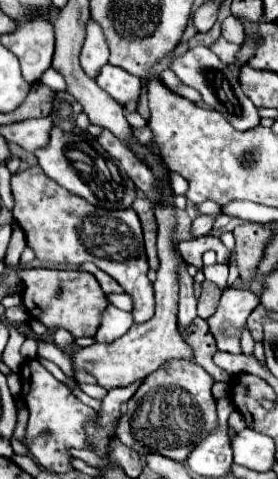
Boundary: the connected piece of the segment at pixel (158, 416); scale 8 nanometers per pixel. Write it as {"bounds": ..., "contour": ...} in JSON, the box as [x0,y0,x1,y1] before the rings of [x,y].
{"bounds":[116,361,216,461],"contour":[[[170,361],[150,373],[128,401],[128,411],[118,421],[116,437],[140,455],[158,453],[174,461],[184,461],[196,441],[216,425],[216,401],[212,397],[214,379],[194,361]]]}

